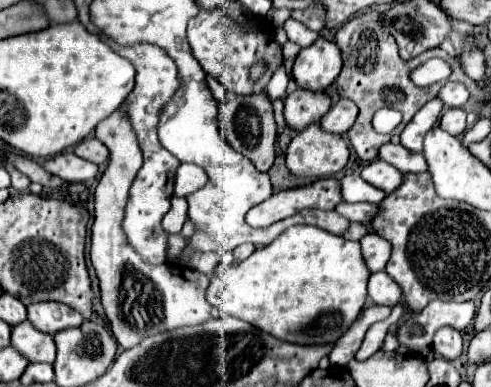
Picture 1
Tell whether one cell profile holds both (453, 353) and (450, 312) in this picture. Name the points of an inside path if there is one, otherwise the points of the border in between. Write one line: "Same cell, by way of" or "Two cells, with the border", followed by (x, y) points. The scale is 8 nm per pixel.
Two cells, with the border (432, 352), (433, 337), (441, 327), (451, 326), (457, 329), (458, 332), (461, 332)

